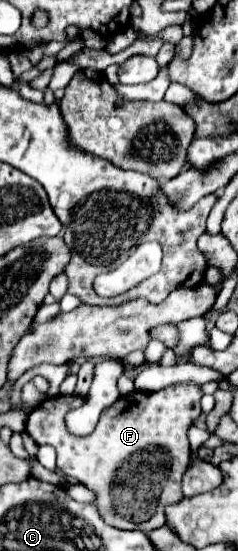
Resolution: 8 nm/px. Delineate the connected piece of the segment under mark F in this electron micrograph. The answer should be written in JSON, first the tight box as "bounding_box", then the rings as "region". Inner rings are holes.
{"bounding_box":[25,383,201,533],"region":[[[177,383],[165,389],[145,393],[133,391],[131,395],[119,397],[111,407],[101,413],[97,429],[87,437],[75,437],[67,433],[65,427],[65,413],[75,409],[79,403],[85,401],[81,395],[55,395],[43,401],[27,419],[25,431],[33,437],[37,445],[51,445],[57,451],[57,469],[85,485],[95,493],[95,505],[99,509],[101,519],[115,527],[115,529],[137,529],[149,533],[157,527],[165,525],[163,507],[169,503],[177,503],[183,499],[181,493],[181,477],[191,461],[189,437],[187,429],[195,423],[201,415],[201,385],[197,383]]]}

